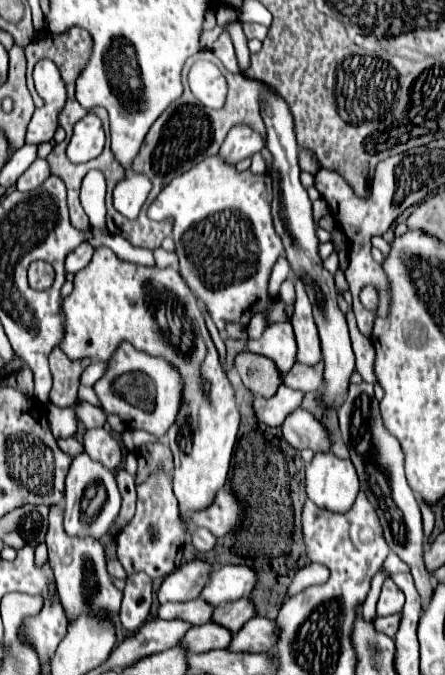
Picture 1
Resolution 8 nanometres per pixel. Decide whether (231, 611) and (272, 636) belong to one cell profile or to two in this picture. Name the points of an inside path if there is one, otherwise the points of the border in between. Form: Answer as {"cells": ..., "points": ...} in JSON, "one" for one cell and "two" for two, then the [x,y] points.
{"cells":"two","points":[[231,634],[235,634],[235,631],[240,631],[250,618],[255,617]]}

